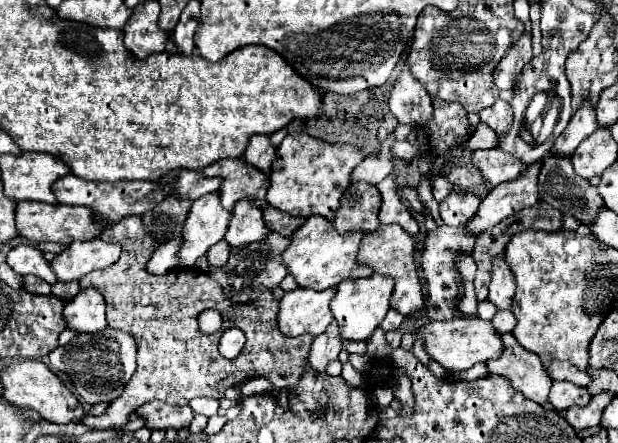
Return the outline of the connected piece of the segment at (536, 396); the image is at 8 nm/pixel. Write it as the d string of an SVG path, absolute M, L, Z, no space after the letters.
M502 334L504 354L494 362L486 362L490 374L506 378L514 390L522 392L526 398L548 404L548 392L552 386L550 376L546 374L540 358L526 348L522 348L514 334Z

